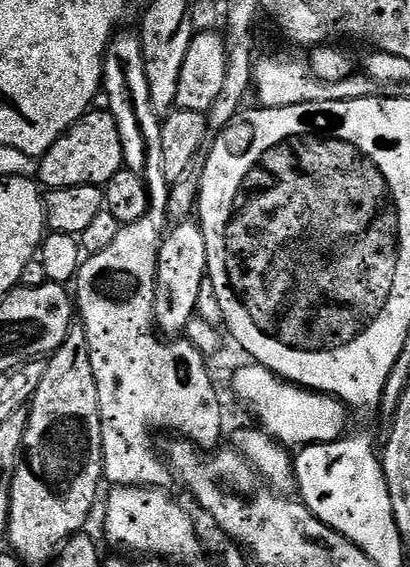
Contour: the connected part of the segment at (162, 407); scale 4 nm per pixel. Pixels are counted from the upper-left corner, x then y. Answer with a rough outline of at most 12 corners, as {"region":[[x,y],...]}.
{"region":[[142,36],[102,63],[105,106],[148,213],[83,258],[102,473],[169,488],[150,434],[219,446],[208,359],[156,334],[171,183]]}

